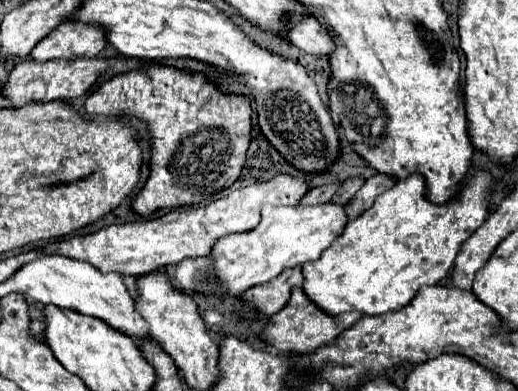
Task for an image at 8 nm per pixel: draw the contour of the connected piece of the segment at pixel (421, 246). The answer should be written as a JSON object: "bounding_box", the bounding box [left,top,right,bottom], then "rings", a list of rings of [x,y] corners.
{"bounding_box":[302,171,492,317],"rings":[[[476,171],[474,175],[466,177],[458,191],[458,197],[444,205],[434,205],[426,199],[422,175],[410,175],[398,181],[390,191],[382,193],[374,201],[374,205],[364,211],[364,215],[350,221],[336,243],[332,243],[316,261],[302,265],[302,289],[306,297],[318,309],[322,307],[322,311],[332,317],[346,311],[358,311],[362,315],[382,315],[406,307],[422,285],[436,285],[448,275],[460,251],[460,245],[484,223],[488,215],[490,193],[492,177],[486,171]]]}

